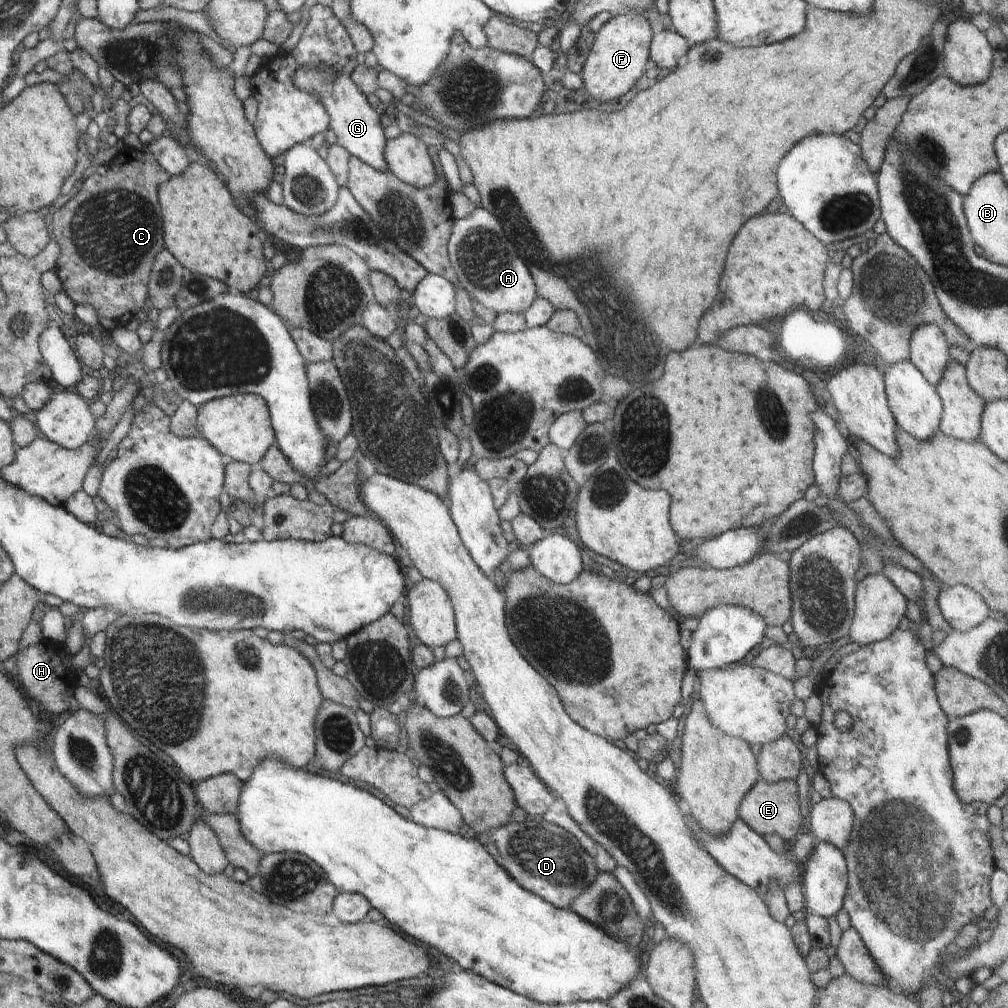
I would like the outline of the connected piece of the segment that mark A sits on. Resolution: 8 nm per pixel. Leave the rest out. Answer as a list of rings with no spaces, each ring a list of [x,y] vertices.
[[[478,207],[466,218],[456,219],[449,251],[451,252],[451,265],[459,278],[460,287],[471,296],[473,301],[481,302],[486,308],[495,310],[496,314],[523,313],[538,297],[530,269],[516,252],[512,242],[508,244],[508,236],[504,236],[504,230],[498,218],[484,207]]]

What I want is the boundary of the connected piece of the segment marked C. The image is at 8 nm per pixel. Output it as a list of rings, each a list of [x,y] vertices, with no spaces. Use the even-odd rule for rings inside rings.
[[[121,146],[121,150],[108,162],[106,167],[86,178],[80,191],[76,193],[73,198],[68,200],[66,205],[52,215],[51,224],[54,240],[59,243],[59,248],[61,250],[55,270],[61,280],[63,290],[76,305],[84,303],[90,304],[90,306],[96,310],[99,324],[108,332],[124,330],[125,325],[127,325],[132,318],[136,317],[136,313],[142,309],[142,306],[146,304],[146,298],[150,296],[151,270],[156,262],[158,252],[164,248],[164,240],[162,240],[162,238],[164,238],[163,213],[159,202],[159,189],[169,177],[170,175],[161,167],[161,164],[157,162],[157,158],[154,158],[150,151],[144,152],[132,147],[126,148]]]

